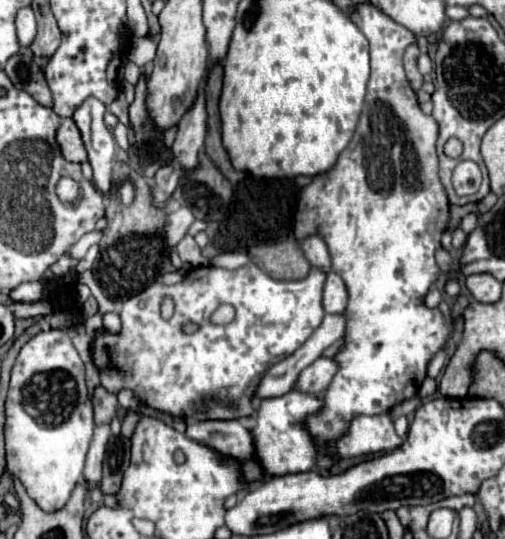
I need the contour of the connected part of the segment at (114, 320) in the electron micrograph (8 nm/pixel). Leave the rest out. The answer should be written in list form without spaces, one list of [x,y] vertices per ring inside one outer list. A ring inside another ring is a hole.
[[[105,313],[103,315],[103,327],[105,327],[105,333],[111,333],[111,335],[119,335],[121,333],[121,319],[117,313]]]

